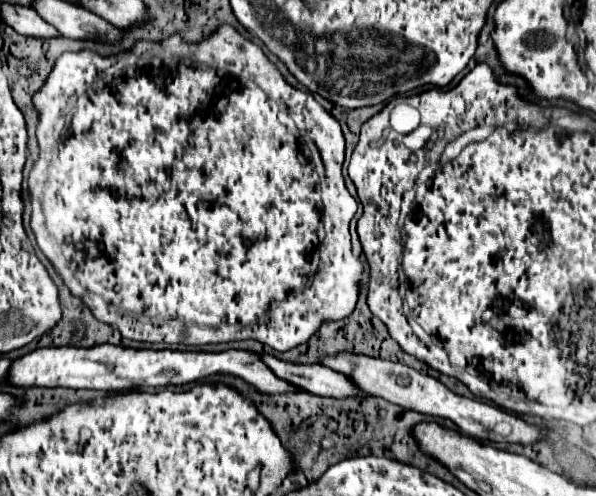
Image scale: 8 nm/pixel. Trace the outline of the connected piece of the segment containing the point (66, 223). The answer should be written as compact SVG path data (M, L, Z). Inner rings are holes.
M220 24L210 36L196 44L186 42L182 34L176 32L160 42L138 40L134 48L112 56L100 56L92 50L64 52L44 80L44 86L32 96L32 102L40 114L40 122L36 128L36 138L40 142L40 160L34 166L36 174L30 176L30 228L36 236L38 248L54 264L68 290L92 310L96 320L118 328L122 338L166 344L184 342L190 346L254 338L262 344L268 344L276 352L288 352L300 344L306 344L314 334L318 334L324 322L344 320L354 312L364 284L366 264L352 252L348 232L350 220L356 214L356 200L346 190L340 172L346 144L340 122L314 100L312 93L290 86L278 72L276 64L266 58L262 48L246 40L240 32L236 32L234 26ZM200 50L208 50L208 60L198 56ZM304 140L312 140L316 142L316 146L320 146L318 152L324 166L322 174L312 162L308 142ZM324 214L328 214L328 220L332 224L330 232L336 232L336 236L326 234Z

